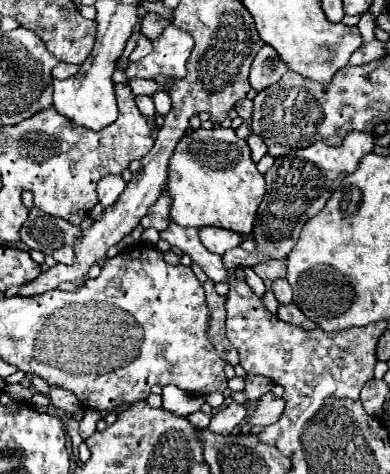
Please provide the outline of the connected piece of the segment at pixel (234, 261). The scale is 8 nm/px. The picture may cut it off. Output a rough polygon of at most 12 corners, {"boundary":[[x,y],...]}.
{"boundary":[[370,133],[278,157],[254,221],[254,253],[226,273],[286,259],[302,227],[374,149]]}

